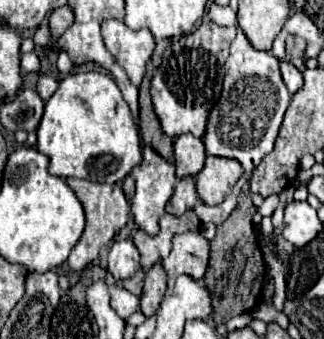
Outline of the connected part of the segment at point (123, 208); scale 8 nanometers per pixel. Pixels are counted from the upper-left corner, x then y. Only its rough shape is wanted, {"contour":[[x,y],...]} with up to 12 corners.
{"contour":[[68,178],[86,228],[66,264],[82,270],[128,224],[118,184]]}

